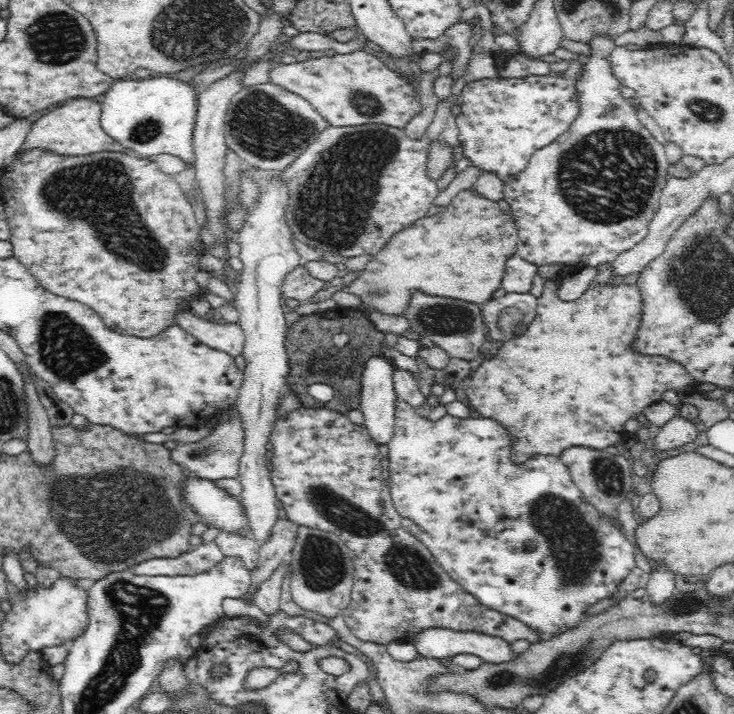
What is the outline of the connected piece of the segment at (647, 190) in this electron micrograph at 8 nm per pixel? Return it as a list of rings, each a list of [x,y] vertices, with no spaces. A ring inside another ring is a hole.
[[[596,37],[590,41],[591,53],[583,66],[583,73],[574,81],[578,93],[578,116],[570,128],[556,140],[542,148],[536,148],[526,166],[503,186],[503,205],[514,219],[518,242],[516,253],[537,266],[557,263],[566,274],[587,265],[601,268],[609,266],[618,252],[628,250],[646,234],[648,220],[658,206],[660,183],[666,180],[671,165],[665,148],[640,123],[636,109],[622,95],[621,82],[612,73],[606,52],[612,50],[615,41],[611,37]]]

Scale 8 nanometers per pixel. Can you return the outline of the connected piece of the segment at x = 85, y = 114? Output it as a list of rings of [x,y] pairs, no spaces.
[[[71,98],[71,100],[48,108],[48,110],[43,111],[42,116],[38,116],[36,120],[30,120],[30,128],[24,136],[24,142],[20,144],[20,152],[34,148],[46,149],[59,155],[92,154],[92,152],[100,150],[124,150],[129,152],[128,149],[122,147],[104,133],[104,129],[98,125],[98,116],[100,116],[100,106],[95,98]]]

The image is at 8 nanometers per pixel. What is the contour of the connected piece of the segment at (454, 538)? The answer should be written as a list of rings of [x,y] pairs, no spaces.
[[[398,397],[394,400],[394,428],[392,428],[392,439],[384,445],[383,463],[384,478],[390,487],[390,499],[401,517],[409,518],[420,526],[418,540],[432,553],[434,560],[448,573],[452,581],[456,582],[470,596],[474,597],[480,605],[486,608],[508,614],[508,616],[520,620],[534,633],[542,638],[549,638],[551,635],[564,632],[570,626],[576,626],[582,618],[584,610],[591,604],[616,594],[619,584],[623,583],[624,576],[632,570],[634,565],[634,547],[626,539],[622,530],[614,528],[608,519],[603,518],[596,507],[592,506],[580,489],[574,485],[568,467],[550,454],[536,454],[524,464],[516,464],[511,458],[509,447],[511,438],[507,436],[506,429],[491,418],[457,418],[448,415],[440,420],[431,420],[422,417],[414,411],[414,407]]]

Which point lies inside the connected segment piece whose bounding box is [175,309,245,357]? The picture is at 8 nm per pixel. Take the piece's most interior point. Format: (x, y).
(228, 338)

